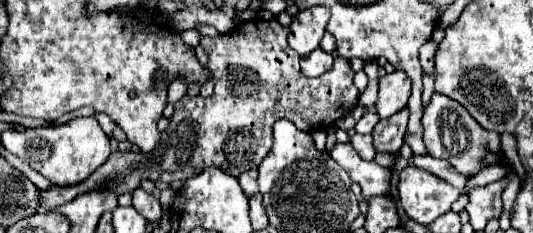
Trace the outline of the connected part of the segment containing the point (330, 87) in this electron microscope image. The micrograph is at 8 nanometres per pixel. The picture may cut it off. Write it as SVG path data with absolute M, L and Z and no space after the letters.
M251 19L251 21L239 23L233 31L229 31L225 35L203 37L201 45L203 45L205 53L209 55L207 67L211 69L213 79L215 79L213 95L207 99L203 99L201 95L197 95L195 99L185 95L179 103L175 103L175 113L173 113L167 129L161 133L161 139L157 143L157 147L153 149L153 153L113 151L111 157L85 181L81 181L77 185L69 185L69 187L51 185L49 189L41 189L39 191L41 207L53 209L53 207L65 205L65 203L73 201L77 195L93 191L93 189L117 189L117 195L133 193L133 187L137 187L143 179L165 181L165 183L185 181L185 179L199 175L205 167L211 167L211 165L217 165L225 173L239 177L241 173L245 173L249 169L257 169L259 163L263 161L263 157L269 153L271 143L273 143L271 129L277 119L289 119L297 125L297 129L303 129L303 131L319 129L323 125L331 127L331 125L335 125L337 119L351 113L351 110L358 104L360 93L353 85L355 73L353 73L349 61L345 61L343 57L335 57L333 69L323 73L317 79L309 79L309 77L301 75L299 57L287 45L287 27L279 25L275 19L269 19L269 21Z

